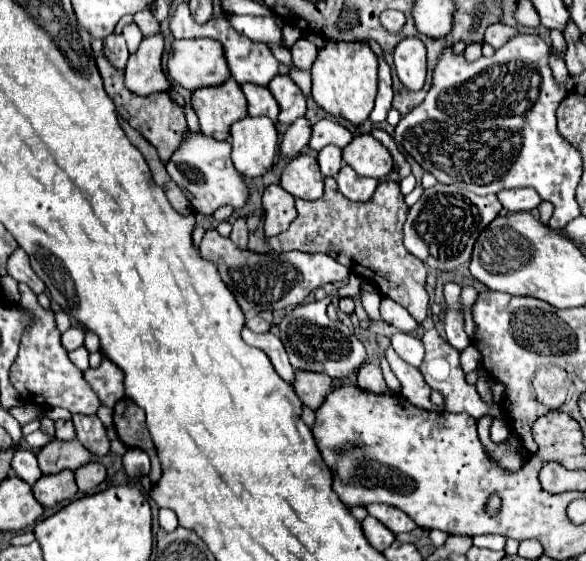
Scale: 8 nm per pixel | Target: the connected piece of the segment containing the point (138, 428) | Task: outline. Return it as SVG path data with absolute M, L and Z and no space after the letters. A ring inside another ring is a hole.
M124 398L114 406L114 428L118 432L118 438L126 444L126 446L136 446L142 448L150 460L152 460L152 468L150 468L150 482L156 484L162 470L160 470L160 462L156 456L156 448L150 440L150 434L146 430L146 422L144 422L144 410L140 406L136 406L132 400Z

